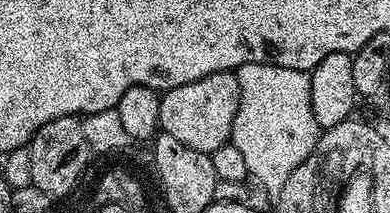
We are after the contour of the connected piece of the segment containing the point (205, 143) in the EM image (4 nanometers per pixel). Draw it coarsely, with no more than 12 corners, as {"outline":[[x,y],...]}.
{"outline":[[232,71],[161,94],[160,131],[211,155],[231,140]]}

